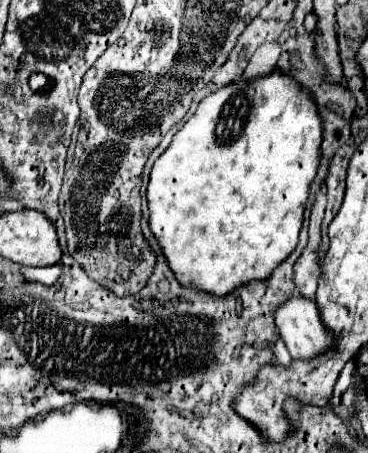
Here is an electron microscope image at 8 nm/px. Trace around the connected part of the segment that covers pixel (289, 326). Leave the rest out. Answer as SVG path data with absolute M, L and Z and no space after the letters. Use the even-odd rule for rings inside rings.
M292 296L280 304L280 308L274 312L274 320L292 358L316 358L334 342L332 332L320 320L316 302L304 296Z

